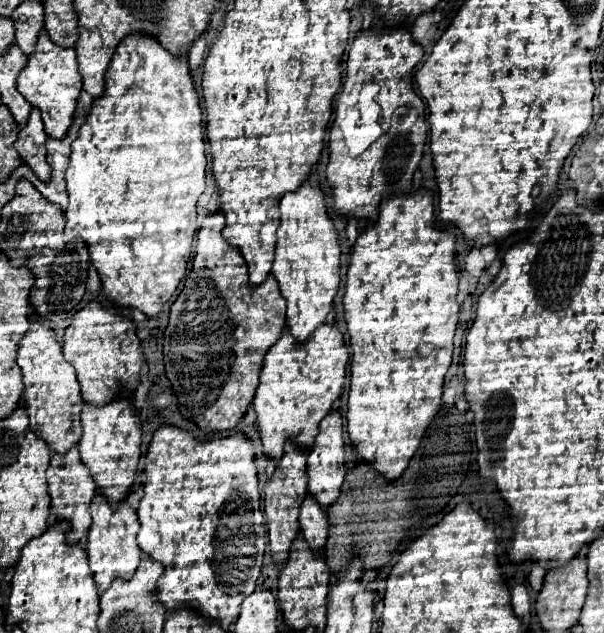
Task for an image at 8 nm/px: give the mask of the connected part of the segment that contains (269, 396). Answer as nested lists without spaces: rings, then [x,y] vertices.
[[[321,325],[303,345],[295,343],[291,333],[285,329],[283,337],[265,355],[261,383],[253,399],[265,457],[271,457],[277,463],[283,457],[287,441],[305,451],[313,447],[321,419],[331,411],[335,399],[339,399],[343,391],[347,361],[349,351],[335,325]]]

